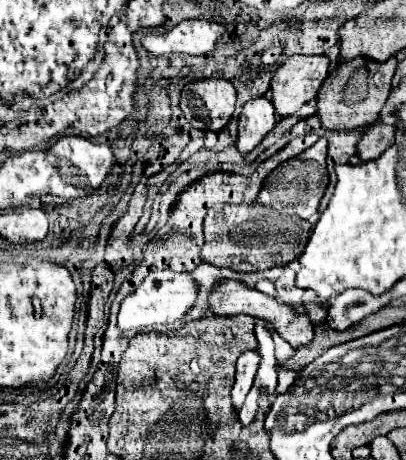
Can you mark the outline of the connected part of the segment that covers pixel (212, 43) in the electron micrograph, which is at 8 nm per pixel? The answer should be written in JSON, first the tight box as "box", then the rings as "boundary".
{"box":[142,19,226,55],"boundary":[[[190,19],[178,23],[172,31],[162,35],[146,35],[142,45],[152,55],[210,55],[216,49],[216,43],[226,33],[226,25],[206,21],[206,19]]]}

